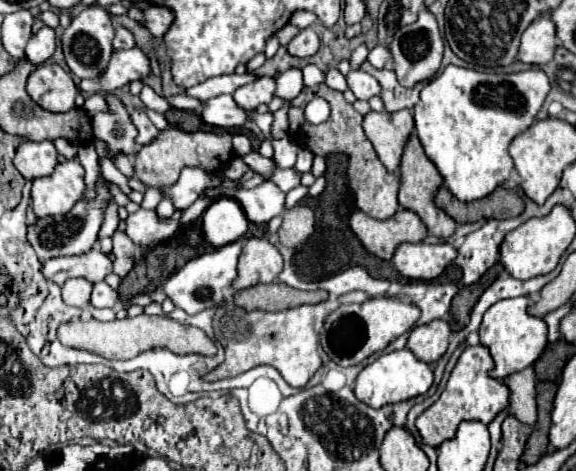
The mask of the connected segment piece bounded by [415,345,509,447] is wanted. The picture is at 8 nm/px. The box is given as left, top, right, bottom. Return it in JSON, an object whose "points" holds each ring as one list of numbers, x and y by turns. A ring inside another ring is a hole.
{"points":[[483,345,463,349,461,357,457,359,457,363,449,375,449,381,447,381,441,397,429,409,425,409,415,421,421,441,425,445,439,447,445,439,453,437,453,433,457,431,457,425,461,421,475,419,481,423,489,423,499,411,503,411,509,405,509,389,505,389,505,385,501,381,497,381,489,375,491,367,493,367,491,353]]}

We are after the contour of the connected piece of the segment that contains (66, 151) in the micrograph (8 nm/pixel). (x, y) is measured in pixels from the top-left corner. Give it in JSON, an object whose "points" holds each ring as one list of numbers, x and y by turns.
{"points":[[55,139,53,145,57,147,57,151,65,157,65,159,75,159,77,157,77,145,73,145,71,141,65,139]]}

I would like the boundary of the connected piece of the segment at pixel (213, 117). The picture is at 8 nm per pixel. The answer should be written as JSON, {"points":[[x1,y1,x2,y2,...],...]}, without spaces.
{"points":[[217,95,213,99,201,101,201,119,209,125,217,125,217,127,241,127,251,111,243,111,237,107,237,103,233,101,231,95]]}

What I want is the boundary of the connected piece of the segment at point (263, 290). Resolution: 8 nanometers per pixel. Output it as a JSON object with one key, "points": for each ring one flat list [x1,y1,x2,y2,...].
{"points":[[283,283,255,285,235,293,235,305,243,309,263,309,263,311,283,311,299,305,313,305,327,299,323,289,319,291,297,291]]}

